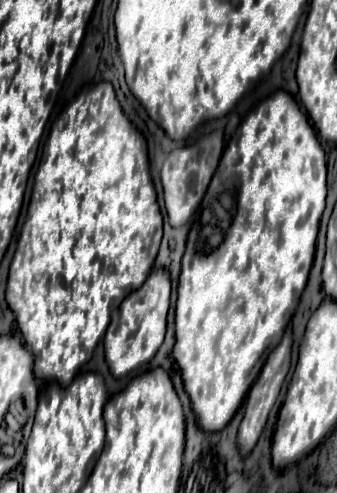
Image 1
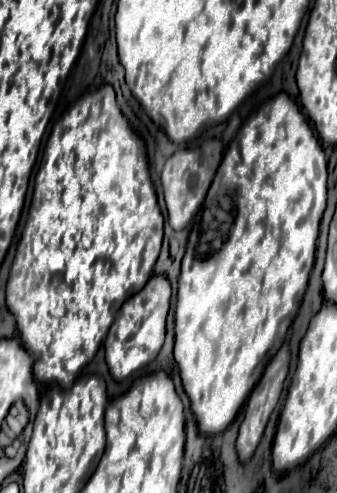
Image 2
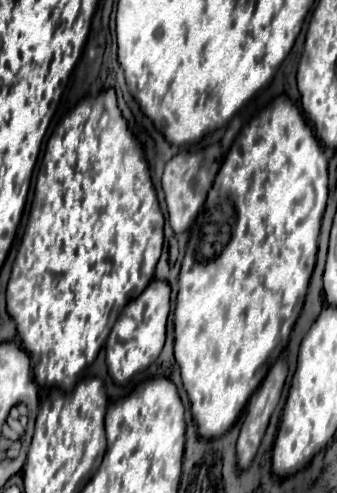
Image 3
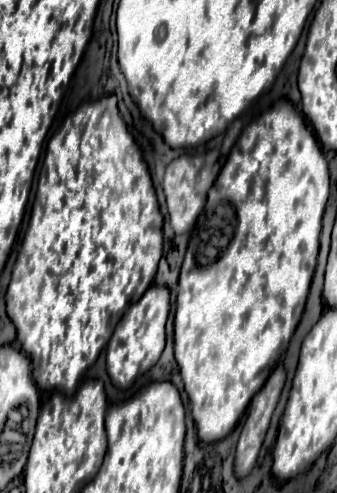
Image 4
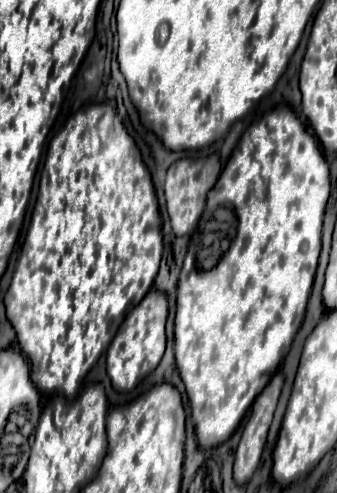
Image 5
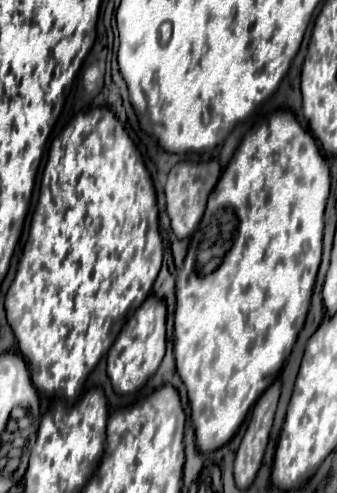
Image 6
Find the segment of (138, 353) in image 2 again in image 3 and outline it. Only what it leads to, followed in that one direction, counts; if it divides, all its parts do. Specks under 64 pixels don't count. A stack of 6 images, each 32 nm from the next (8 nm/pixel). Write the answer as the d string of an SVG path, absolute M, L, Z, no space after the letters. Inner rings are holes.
M152 280L148 288L124 308L120 320L112 328L112 336L106 344L106 364L112 380L118 386L130 382L130 378L146 370L162 352L166 336L166 318L170 312L170 286L160 280Z

